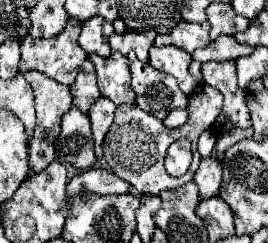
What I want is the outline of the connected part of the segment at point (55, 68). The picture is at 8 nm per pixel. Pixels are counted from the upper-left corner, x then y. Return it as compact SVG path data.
M75 18L67 20L67 26L53 38L49 40L33 40L31 36L25 36L25 40L21 40L21 60L19 60L19 72L29 72L29 70L37 70L53 80L57 80L59 84L71 86L75 82L77 70L79 66L87 60L87 52L77 44L77 36L81 32L81 22Z

